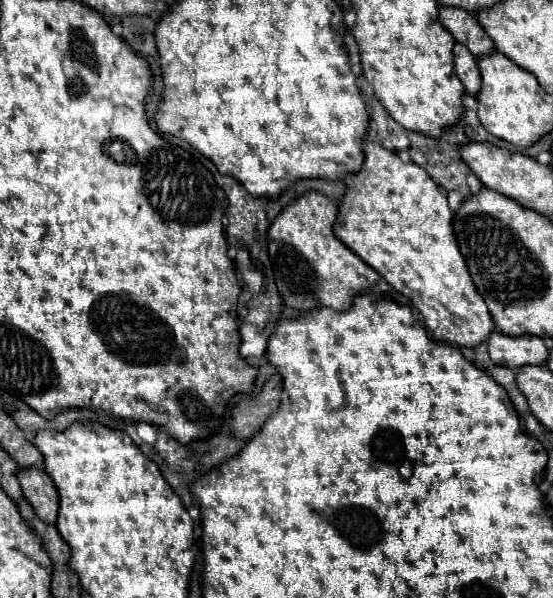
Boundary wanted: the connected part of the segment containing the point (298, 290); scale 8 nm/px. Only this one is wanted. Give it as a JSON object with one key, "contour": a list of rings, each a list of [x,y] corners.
{"contour":[[[307,192],[303,198],[291,202],[267,232],[279,296],[285,306],[295,308],[299,314],[325,306],[343,312],[353,304],[353,296],[361,290],[373,290],[381,278],[335,236],[333,224],[337,216],[339,208],[333,200],[321,192]]]}

